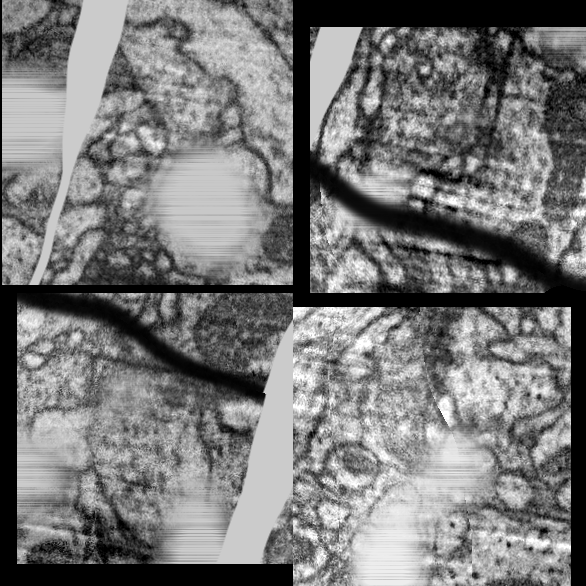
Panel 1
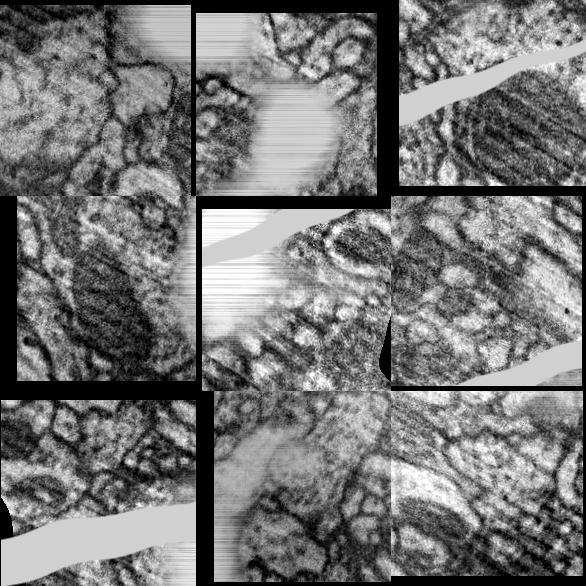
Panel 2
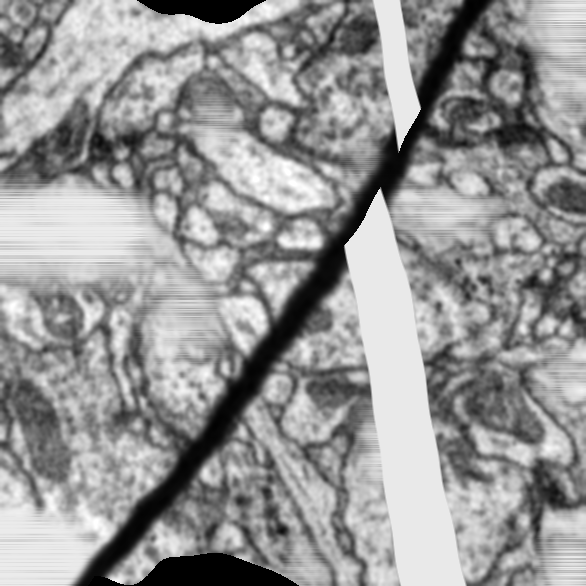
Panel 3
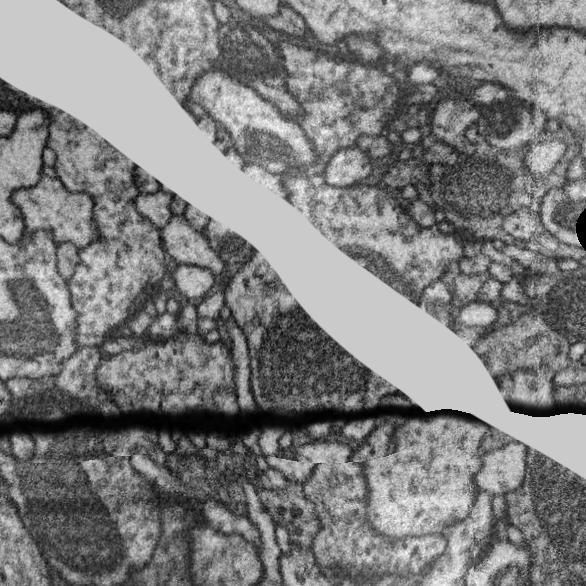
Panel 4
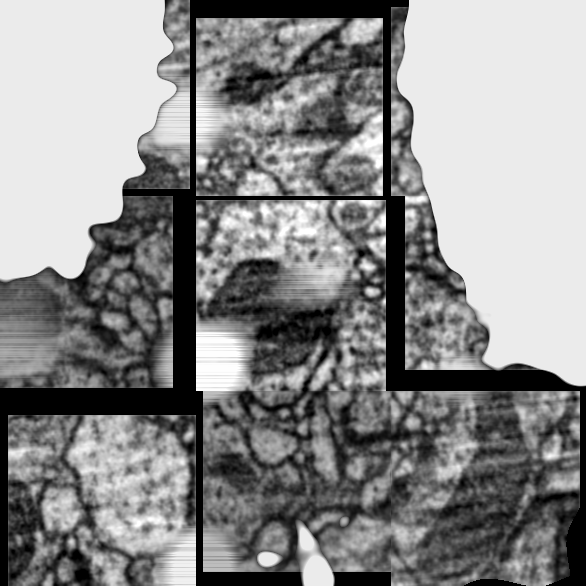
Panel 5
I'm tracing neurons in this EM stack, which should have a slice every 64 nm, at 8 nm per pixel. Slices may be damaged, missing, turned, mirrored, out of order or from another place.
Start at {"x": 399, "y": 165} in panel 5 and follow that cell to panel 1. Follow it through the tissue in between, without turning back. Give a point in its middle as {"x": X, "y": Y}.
{"x": 123, "y": 172}

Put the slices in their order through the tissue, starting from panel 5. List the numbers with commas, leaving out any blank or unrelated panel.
5, 4, 2, 1, 3

